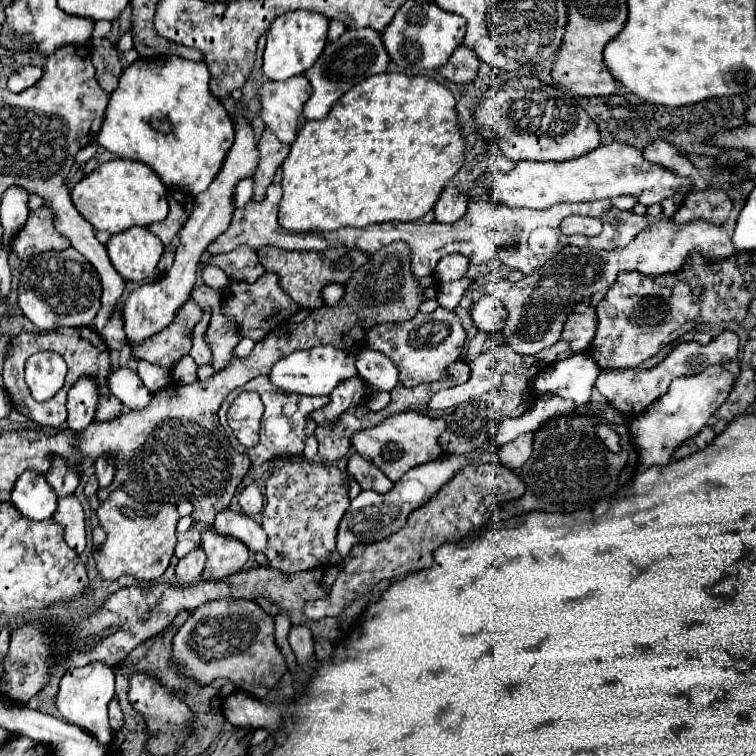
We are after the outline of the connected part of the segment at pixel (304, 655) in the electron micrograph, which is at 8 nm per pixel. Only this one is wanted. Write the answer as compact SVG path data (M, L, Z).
M306 626L290 628L290 646L296 654L298 664L308 664L314 658L314 638Z

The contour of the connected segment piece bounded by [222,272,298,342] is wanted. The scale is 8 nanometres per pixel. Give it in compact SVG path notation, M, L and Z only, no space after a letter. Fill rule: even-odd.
M266 272L266 274L262 274L254 284L234 282L234 280L232 280L232 286L230 286L228 294L224 296L222 310L238 320L242 336L250 336L252 340L258 342L270 328L278 326L280 322L284 322L284 320L288 320L292 314L296 314L298 304L294 306L294 302L280 290L280 286L278 286L278 276Z

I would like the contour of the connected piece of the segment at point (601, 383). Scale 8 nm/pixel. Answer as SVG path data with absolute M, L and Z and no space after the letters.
M724 330L716 338L712 338L712 342L708 342L706 346L702 346L698 342L682 342L682 344L678 344L658 366L654 366L650 370L630 368L630 370L606 370L606 372L600 372L600 376L596 380L596 388L600 390L600 394L604 394L608 398L608 402L618 412L622 412L622 414L640 414L648 404L652 404L662 394L666 394L666 390L668 390L668 386L670 386L670 382L674 378L698 374L708 366L726 364L726 362L734 360L736 356L738 356L738 336L734 332L730 332L730 330Z

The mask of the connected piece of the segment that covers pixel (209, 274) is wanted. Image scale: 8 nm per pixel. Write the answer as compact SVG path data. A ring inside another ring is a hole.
M206 266L202 270L202 282L218 292L224 292L230 284L230 278L220 270L220 268L214 268L214 266Z

